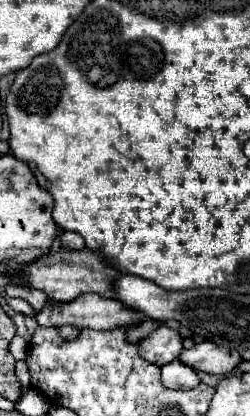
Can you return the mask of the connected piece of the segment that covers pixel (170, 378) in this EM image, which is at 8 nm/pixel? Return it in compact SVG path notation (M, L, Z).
M174 360L162 366L162 384L166 388L194 388L200 384L198 372L184 366L180 360Z

